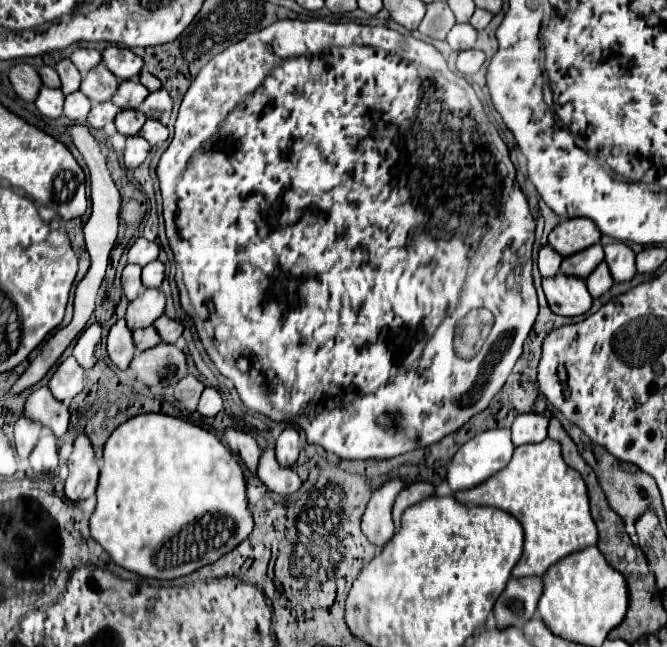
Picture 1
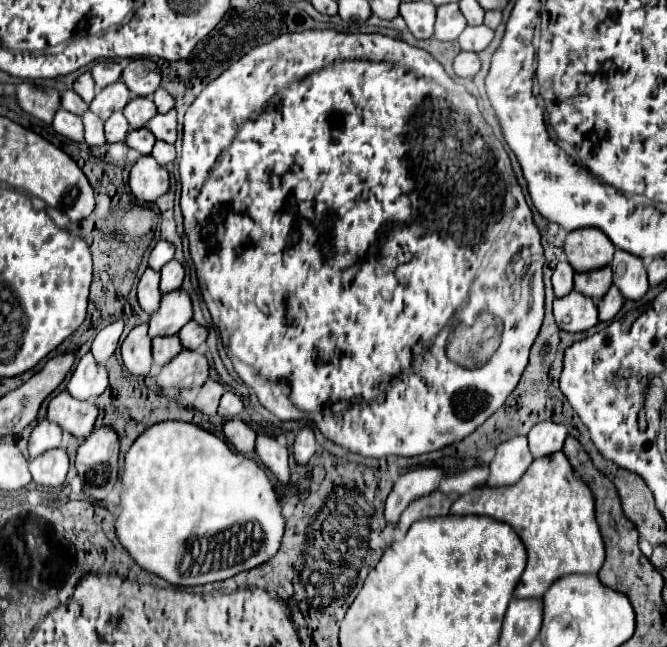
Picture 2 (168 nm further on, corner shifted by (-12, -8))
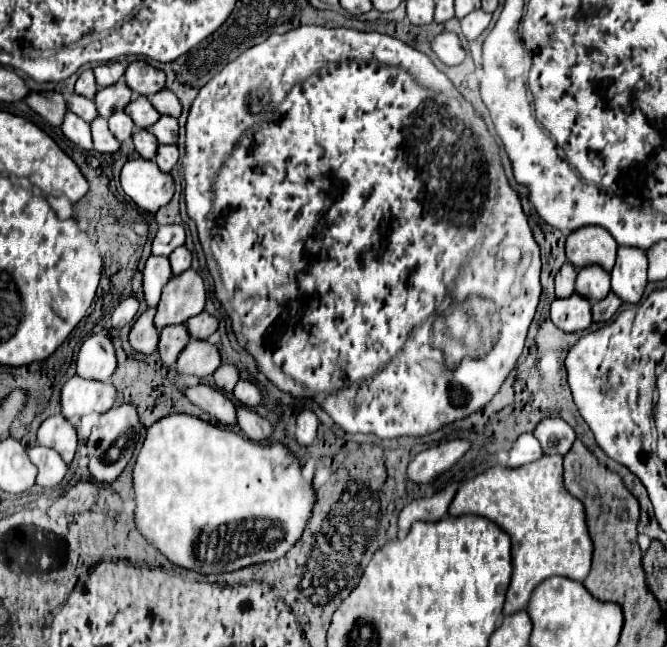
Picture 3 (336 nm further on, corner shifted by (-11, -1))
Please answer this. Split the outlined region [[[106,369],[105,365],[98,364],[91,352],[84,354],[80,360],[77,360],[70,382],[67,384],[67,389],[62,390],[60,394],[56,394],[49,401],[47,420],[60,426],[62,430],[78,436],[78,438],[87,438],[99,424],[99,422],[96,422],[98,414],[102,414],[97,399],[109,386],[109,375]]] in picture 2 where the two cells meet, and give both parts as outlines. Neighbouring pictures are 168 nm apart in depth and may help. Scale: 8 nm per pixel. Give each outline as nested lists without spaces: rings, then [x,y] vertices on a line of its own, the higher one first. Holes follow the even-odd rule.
[[[91,352],[77,360],[68,382],[68,392],[76,400],[97,401],[109,386],[109,375],[105,365],[98,364]]]
[[[68,389],[56,394],[47,408],[48,421],[78,438],[87,438],[99,424],[96,422],[98,414],[102,414],[97,401],[76,400]]]

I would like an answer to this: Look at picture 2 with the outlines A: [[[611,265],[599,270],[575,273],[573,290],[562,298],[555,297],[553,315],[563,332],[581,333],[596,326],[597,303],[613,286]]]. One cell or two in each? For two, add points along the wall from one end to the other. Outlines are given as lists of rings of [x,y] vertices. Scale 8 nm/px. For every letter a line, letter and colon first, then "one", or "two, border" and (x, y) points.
A: two, border (573, 289), (587, 295), (596, 303)

